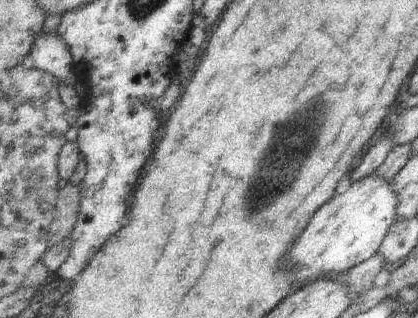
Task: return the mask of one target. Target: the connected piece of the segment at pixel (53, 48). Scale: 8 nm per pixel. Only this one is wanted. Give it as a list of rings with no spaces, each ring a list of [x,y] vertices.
[[[56,33],[39,35],[29,55],[33,60],[33,67],[52,74],[59,86],[75,86],[82,78],[75,68],[68,44]]]

